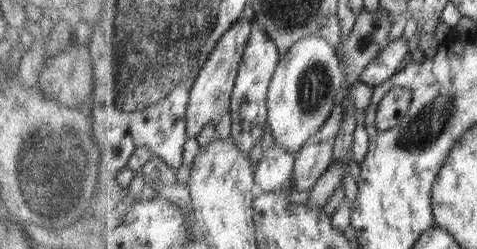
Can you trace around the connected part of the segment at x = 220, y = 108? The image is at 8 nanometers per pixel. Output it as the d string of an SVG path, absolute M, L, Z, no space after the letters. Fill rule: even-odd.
M241 18L232 26L211 52L211 56L204 63L195 85L192 87L189 105L187 108L187 136L198 136L206 124L213 122L217 126L231 110L232 93L237 81L240 65L243 62L245 48L251 37L253 20Z

